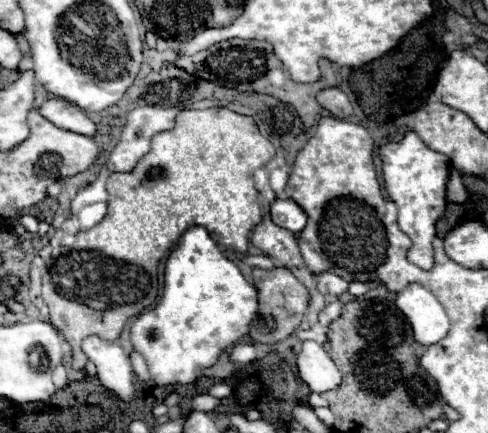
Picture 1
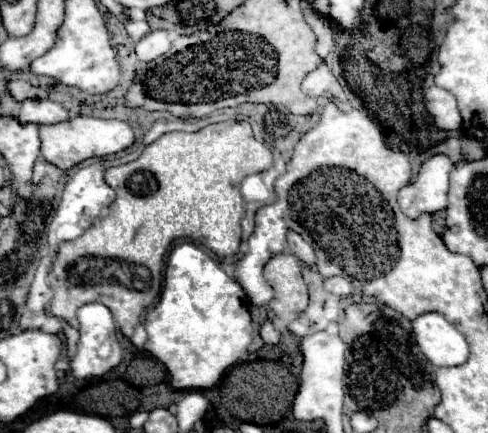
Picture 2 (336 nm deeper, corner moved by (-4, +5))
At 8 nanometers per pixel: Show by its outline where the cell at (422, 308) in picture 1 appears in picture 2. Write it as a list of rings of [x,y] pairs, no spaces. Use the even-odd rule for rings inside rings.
[[[424,313],[412,321],[416,343],[424,357],[436,367],[458,367],[468,361],[464,335],[442,315]]]

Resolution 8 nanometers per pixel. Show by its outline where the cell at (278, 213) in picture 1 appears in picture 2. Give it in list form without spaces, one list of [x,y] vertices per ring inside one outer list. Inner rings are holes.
[[[290,231],[288,233],[288,249],[304,263],[304,265],[308,265],[308,267],[312,267],[314,265],[314,261],[316,261],[316,257],[314,257],[314,251],[312,251],[312,247],[300,237],[300,235],[296,235],[294,231]]]

